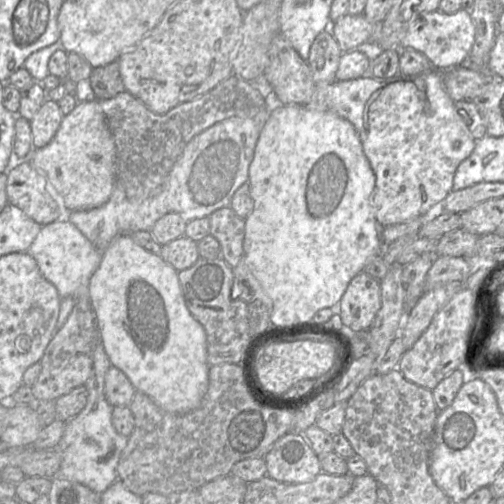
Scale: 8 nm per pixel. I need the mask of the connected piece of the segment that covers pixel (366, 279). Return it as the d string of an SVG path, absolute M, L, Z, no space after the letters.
M361 272L350 281L340 300L342 324L353 332L366 331L380 307L380 282Z

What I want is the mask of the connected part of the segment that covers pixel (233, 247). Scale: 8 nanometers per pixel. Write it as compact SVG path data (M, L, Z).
M223 207L209 216L210 235L217 239L221 247L221 258L235 268L243 255L245 220L231 207Z

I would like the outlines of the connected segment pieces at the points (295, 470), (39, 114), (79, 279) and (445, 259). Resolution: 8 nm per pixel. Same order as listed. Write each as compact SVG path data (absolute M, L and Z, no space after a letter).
M287 433L277 440L264 457L267 476L288 484L302 484L321 472L320 457L303 433Z
M46 99L30 121L33 149L46 146L56 134L62 118L57 102Z
M68 219L42 226L27 251L36 261L41 274L55 286L61 298L87 298L89 282L98 268L102 253Z
M435 256L424 281L424 292L451 282L464 282L472 272L472 262L463 257Z

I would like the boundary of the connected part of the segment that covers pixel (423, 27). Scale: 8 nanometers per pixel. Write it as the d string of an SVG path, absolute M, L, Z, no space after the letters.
M460 9L453 14L438 11L419 17L407 30L399 49L414 49L423 53L435 69L448 70L463 65L475 40L475 26L471 14Z

